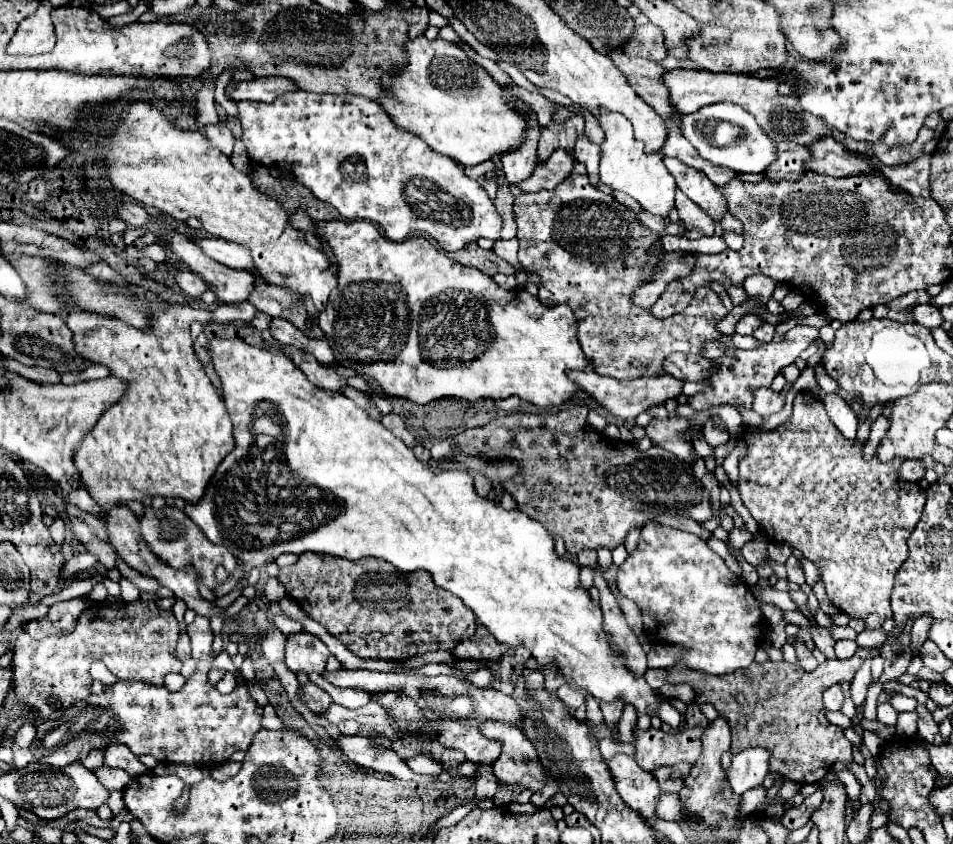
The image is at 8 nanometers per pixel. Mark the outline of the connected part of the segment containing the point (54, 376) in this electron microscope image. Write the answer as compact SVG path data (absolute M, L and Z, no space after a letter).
M3 359L3 365L9 369L9 371L17 371L19 375L31 379L31 381L37 381L37 383L59 383L61 375L55 371L55 369L45 369L45 367L25 367L23 363L19 361L13 361L13 359Z

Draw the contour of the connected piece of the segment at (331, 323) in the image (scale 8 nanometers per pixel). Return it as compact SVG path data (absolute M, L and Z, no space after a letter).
M319 221L317 223L317 233L319 237L329 245L331 253L337 257L337 289L331 291L329 303L325 307L325 311L319 313L317 317L317 325L323 329L325 339L329 343L329 347L333 349L335 361L343 367L349 367L353 371L357 371L357 375L373 379L381 391L389 397L401 397L401 399L409 399L417 405L427 405L431 401L437 399L445 399L445 397L455 397L455 399L465 399L469 403L475 403L477 399L505 399L511 395L517 395L523 401L535 403L539 407L551 407L551 405L561 405L563 401L571 399L571 395L575 395L579 391L577 385L573 385L565 371L567 369L587 369L589 359L583 355L579 341L577 341L577 321L575 315L571 313L571 309L567 305L559 305L559 307L545 307L539 303L537 297L533 297L531 293L517 289L517 291L503 291L495 285L493 279L489 279L487 275L483 275L479 269L475 267L465 267L445 255L441 255L425 237L421 235L413 235L407 237L401 243L395 243L391 239L387 239L385 235L379 233L377 227L373 227L367 221L353 221L353 223L345 223L345 221Z

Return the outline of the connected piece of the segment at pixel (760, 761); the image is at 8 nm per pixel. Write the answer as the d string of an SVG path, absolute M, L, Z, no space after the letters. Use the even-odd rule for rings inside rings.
M751 747L733 757L731 767L725 771L731 789L741 795L747 789L757 789L763 785L765 775L769 773L771 751L763 747Z

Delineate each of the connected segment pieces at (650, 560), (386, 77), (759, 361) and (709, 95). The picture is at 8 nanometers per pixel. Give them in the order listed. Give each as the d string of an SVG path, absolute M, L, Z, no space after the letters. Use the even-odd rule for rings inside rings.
M655 521L643 525L637 549L617 569L617 587L641 609L645 633L651 639L675 643L687 649L685 657L679 661L683 667L723 675L733 673L735 669L745 669L753 663L759 637L765 635L765 631L757 627L759 619L763 617L759 609L761 603L753 593L749 595L749 587L733 571L729 571L725 561L695 533L665 527Z
M423 35L415 37L413 41L409 39L405 43L399 43L399 49L405 53L405 65L383 73L379 85L385 91L385 97L377 99L377 103L399 129L417 135L435 153L447 155L463 165L483 163L493 155L515 149L521 143L521 137L527 127L523 111L509 107L501 97L501 87L491 79L491 75L483 67L473 63L461 49L443 39L429 41Z
M795 325L793 329L787 331L787 335L783 337L783 341L775 343L767 343L767 345L759 345L757 349L735 349L733 357L723 355L719 357L715 363L715 369L701 381L703 389L689 397L689 405L695 411L711 411L711 407L717 405L731 405L735 409L751 409L753 405L753 391L759 387L771 387L771 381L775 379L775 375L781 371L781 367L789 365L795 361L795 357L801 355L801 351L805 347L809 347L811 341L815 341L819 335L819 331L815 327L807 327L807 325Z
M673 69L673 71L665 71L661 75L661 81L667 87L669 101L679 115L695 113L703 105L729 101L729 103L735 103L735 105L743 107L745 111L749 111L757 119L759 127L777 143L793 141L797 145L807 147L811 143L811 139L831 133L831 129L827 125L823 125L823 121L815 121L815 117L811 117L809 113L803 113L803 109L799 109L799 103L795 97L781 97L777 93L777 85L779 85L777 79L755 79L755 77L741 75L741 73L733 75L733 73Z

